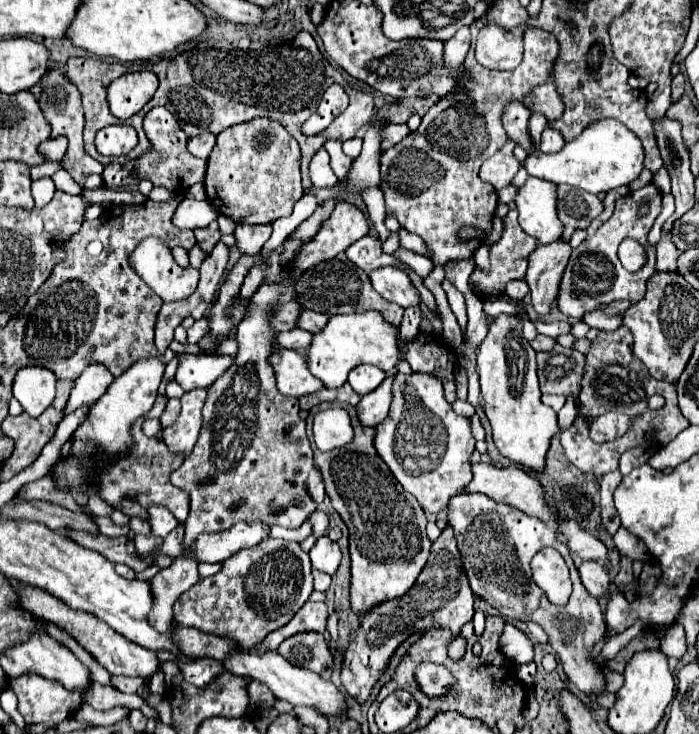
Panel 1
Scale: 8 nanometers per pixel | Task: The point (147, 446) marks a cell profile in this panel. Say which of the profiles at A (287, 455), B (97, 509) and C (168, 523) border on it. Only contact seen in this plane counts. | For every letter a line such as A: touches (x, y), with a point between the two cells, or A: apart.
A: touches (183, 489)
B: touches (103, 498)
C: touches (167, 509)

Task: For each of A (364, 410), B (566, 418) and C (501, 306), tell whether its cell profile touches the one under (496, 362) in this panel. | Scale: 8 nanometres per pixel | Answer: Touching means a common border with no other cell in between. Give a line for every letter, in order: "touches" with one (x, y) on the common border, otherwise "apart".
A: apart
B: touches (556, 422)
C: touches (502, 313)

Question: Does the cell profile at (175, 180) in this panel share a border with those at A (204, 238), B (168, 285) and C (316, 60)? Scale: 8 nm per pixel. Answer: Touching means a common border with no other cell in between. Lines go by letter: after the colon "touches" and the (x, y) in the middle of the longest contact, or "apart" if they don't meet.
A: apart
B: apart
C: touches (146, 133)

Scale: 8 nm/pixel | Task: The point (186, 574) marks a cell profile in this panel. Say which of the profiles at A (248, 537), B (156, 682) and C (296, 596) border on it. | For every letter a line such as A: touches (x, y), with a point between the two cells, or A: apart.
A: touches (196, 557)
B: apart
C: touches (179, 596)

